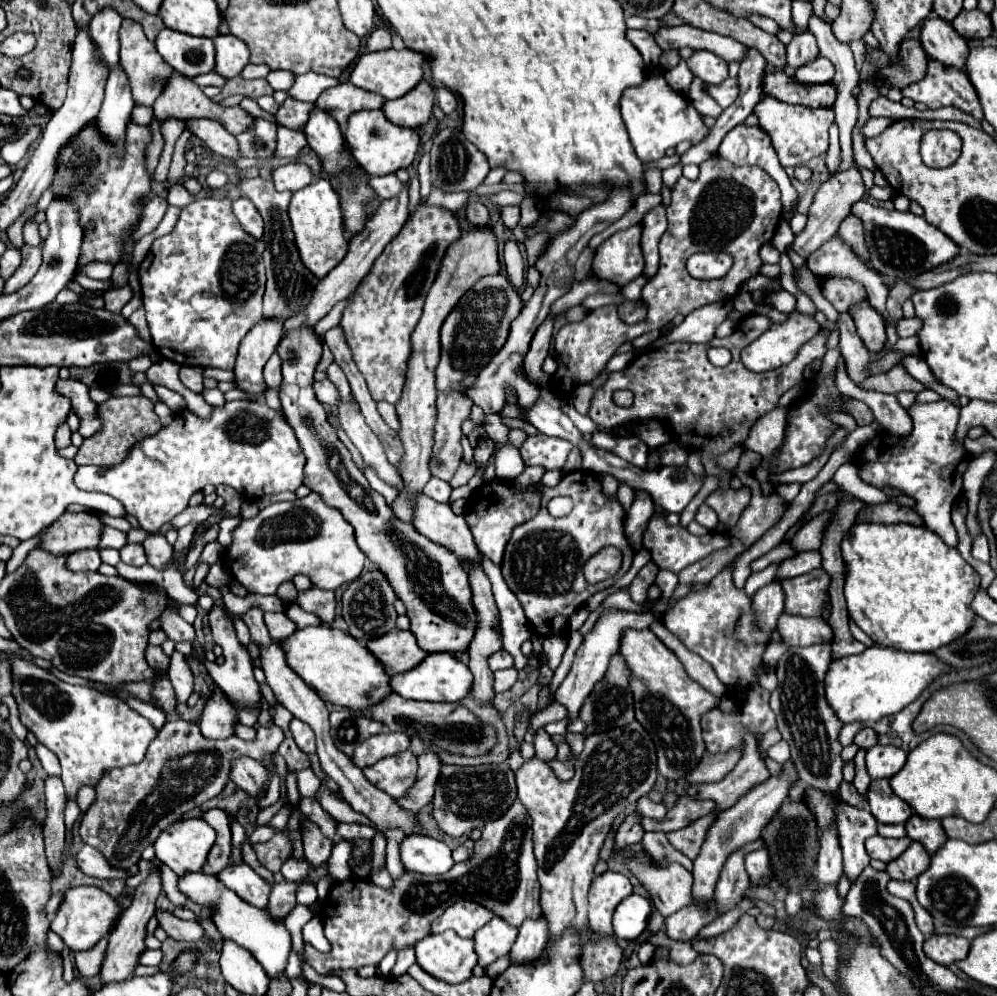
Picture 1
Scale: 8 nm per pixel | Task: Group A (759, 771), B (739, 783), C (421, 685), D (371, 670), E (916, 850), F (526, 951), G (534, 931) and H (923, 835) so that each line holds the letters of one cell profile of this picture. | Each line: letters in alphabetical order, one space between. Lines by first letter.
A B
C
D
E
F G
H

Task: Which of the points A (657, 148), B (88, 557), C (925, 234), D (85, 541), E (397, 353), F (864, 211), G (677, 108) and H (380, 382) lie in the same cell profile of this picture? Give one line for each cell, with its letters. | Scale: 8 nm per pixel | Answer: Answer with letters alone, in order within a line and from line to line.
A G
B
C F
D
E H

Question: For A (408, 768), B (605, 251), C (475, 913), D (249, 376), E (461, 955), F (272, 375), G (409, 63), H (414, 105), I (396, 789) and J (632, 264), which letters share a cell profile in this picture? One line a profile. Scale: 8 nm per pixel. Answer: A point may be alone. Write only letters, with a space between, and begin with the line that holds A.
A I
B J
C
D
E
F
G
H

